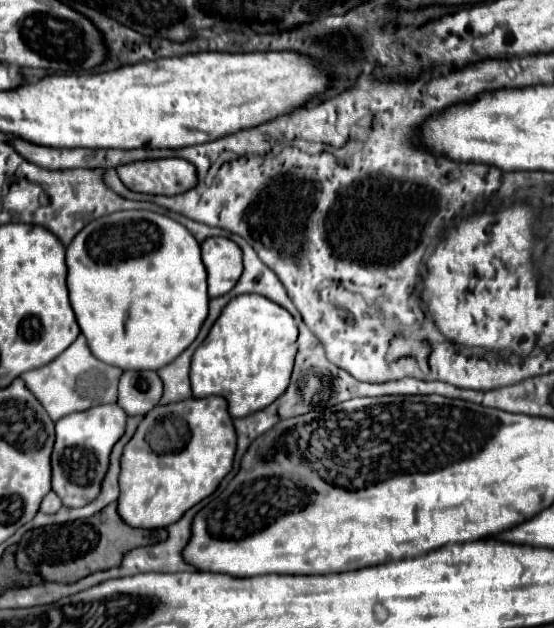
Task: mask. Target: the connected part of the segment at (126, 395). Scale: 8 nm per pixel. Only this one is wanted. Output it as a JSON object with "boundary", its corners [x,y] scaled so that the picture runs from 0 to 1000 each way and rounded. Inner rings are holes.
{"boundary":[[[226,591],[215,604],[211,645],[229,661],[262,661],[294,626],[291,604],[280,591]]]}

